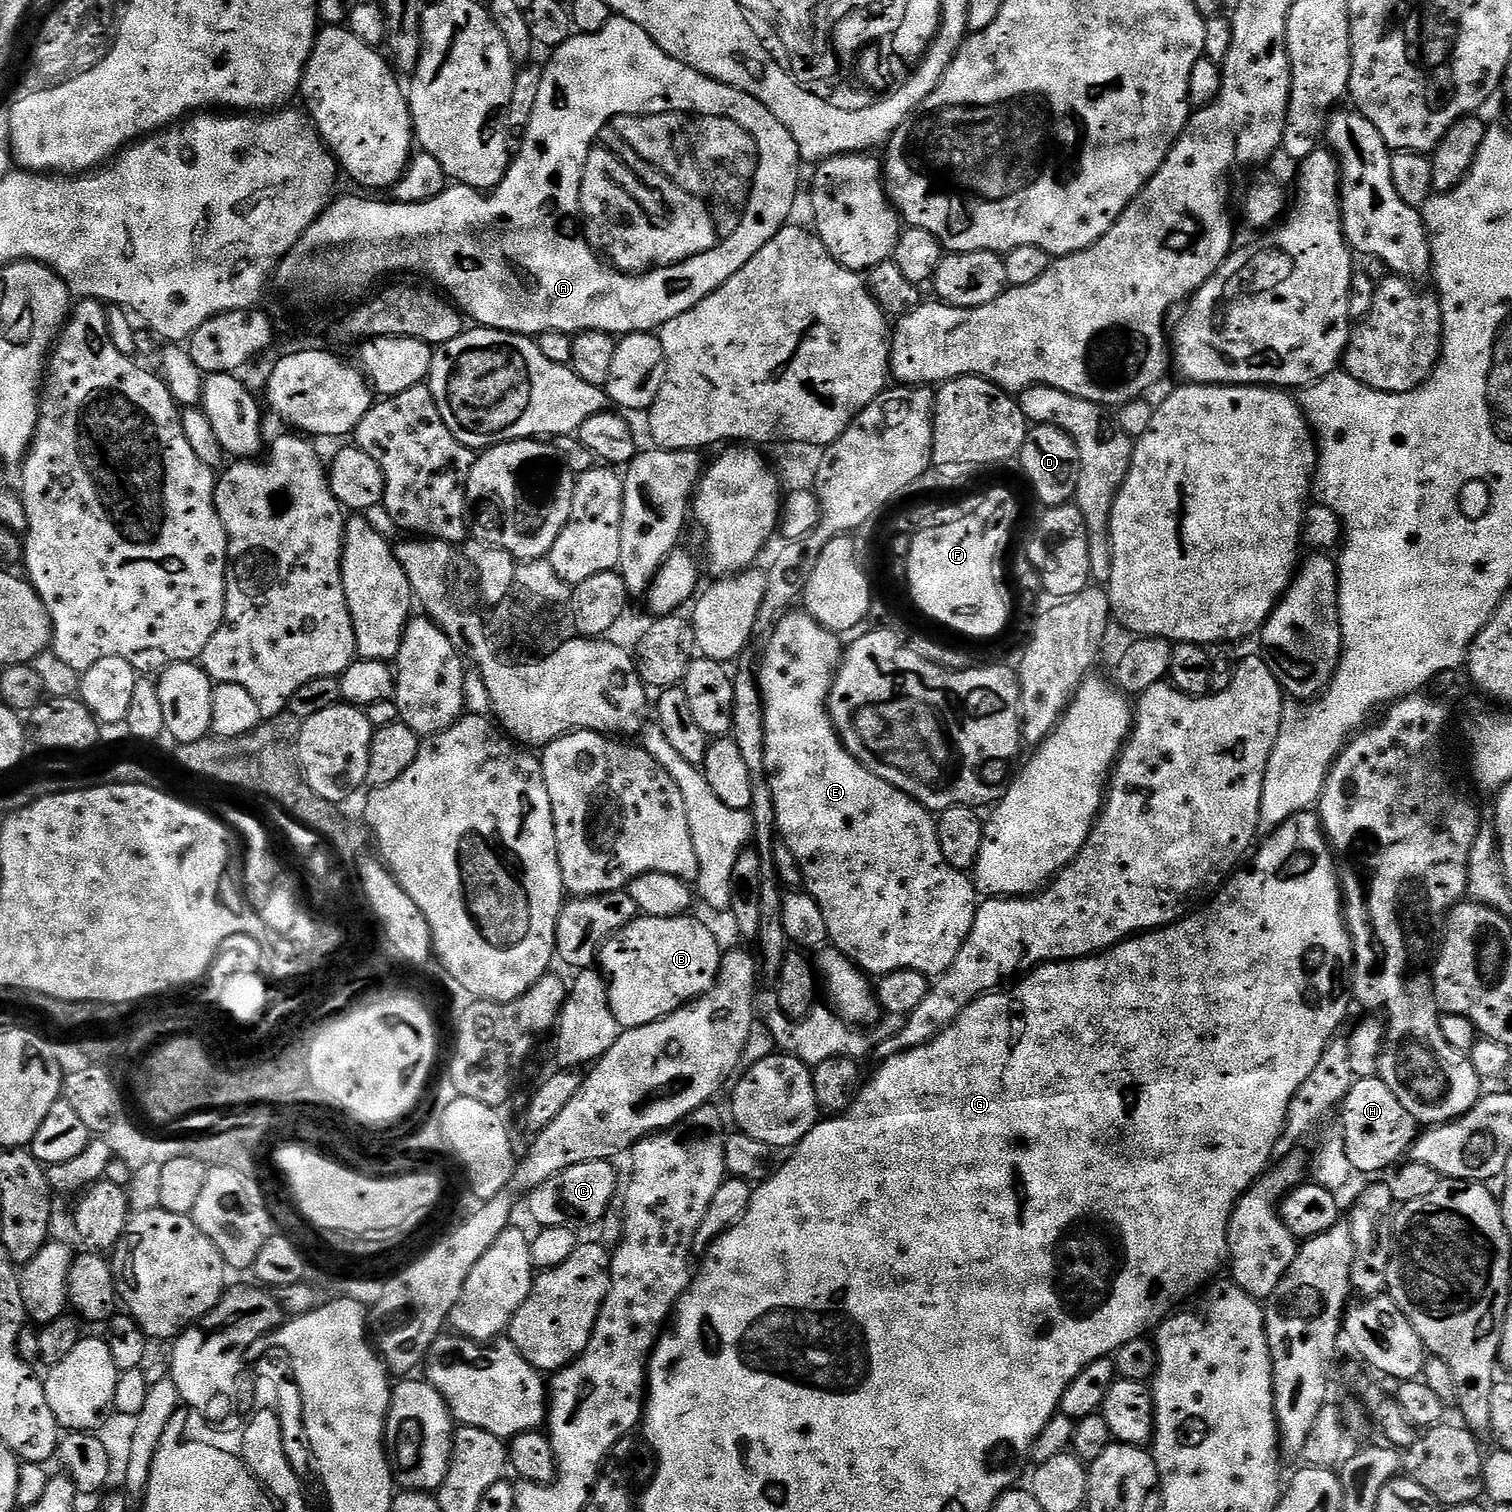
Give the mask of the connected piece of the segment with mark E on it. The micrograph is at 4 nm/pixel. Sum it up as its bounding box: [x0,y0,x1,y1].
[755,610,978,978]

